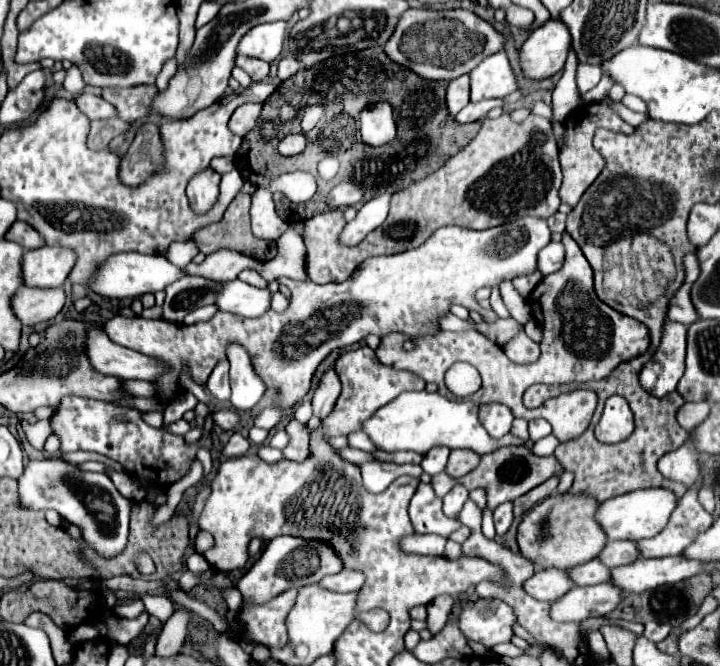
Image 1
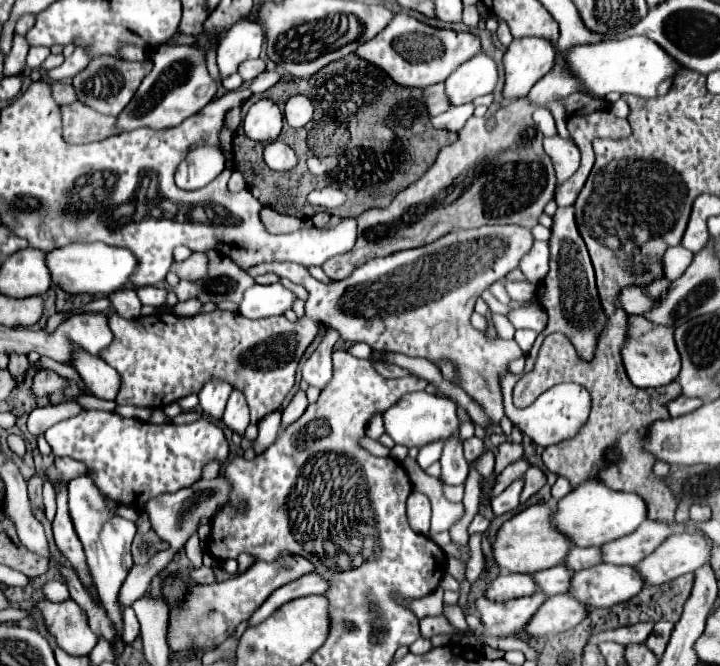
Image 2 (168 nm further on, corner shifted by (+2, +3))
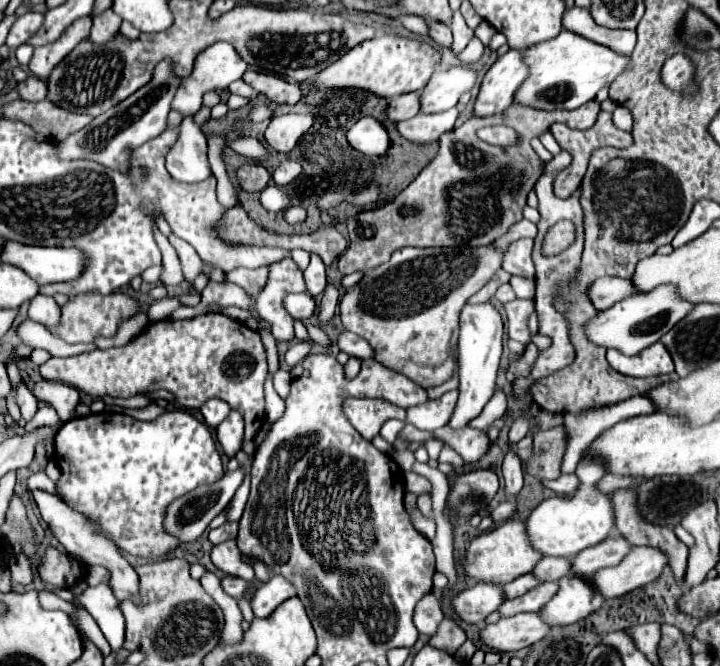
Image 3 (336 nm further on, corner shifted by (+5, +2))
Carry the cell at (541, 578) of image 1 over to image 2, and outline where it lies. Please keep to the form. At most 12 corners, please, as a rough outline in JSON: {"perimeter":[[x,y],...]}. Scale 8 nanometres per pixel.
{"perimeter":[[499,574],[485,598],[507,602],[539,592],[527,574]]}

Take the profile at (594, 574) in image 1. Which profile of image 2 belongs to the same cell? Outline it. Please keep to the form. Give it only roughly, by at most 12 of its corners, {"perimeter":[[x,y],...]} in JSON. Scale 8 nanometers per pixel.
{"perimeter":[[563,564],[533,574],[547,596],[563,594],[573,572]]}

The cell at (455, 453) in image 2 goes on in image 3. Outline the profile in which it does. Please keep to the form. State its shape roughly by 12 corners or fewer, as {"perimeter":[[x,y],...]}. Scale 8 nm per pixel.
{"perimeter":[[460,315],[460,397],[448,427],[476,419],[496,391],[502,317]]}

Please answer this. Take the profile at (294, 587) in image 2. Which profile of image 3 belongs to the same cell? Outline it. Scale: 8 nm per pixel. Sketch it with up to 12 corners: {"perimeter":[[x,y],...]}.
{"perimeter":[[272,575],[252,597],[256,617],[268,617],[296,595],[294,583]]}

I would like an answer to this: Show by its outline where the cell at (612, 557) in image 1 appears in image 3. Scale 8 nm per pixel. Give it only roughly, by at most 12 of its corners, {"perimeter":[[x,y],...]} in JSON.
{"perimeter":[[546,557],[532,573],[540,581],[558,581],[570,573],[568,557]]}

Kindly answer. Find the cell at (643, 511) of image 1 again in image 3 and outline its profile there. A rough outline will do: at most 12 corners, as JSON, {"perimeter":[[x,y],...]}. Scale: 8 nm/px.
{"perimeter":[[586,455],[572,497],[542,501],[526,521],[532,547],[574,557],[616,529],[598,489],[602,457]]}

